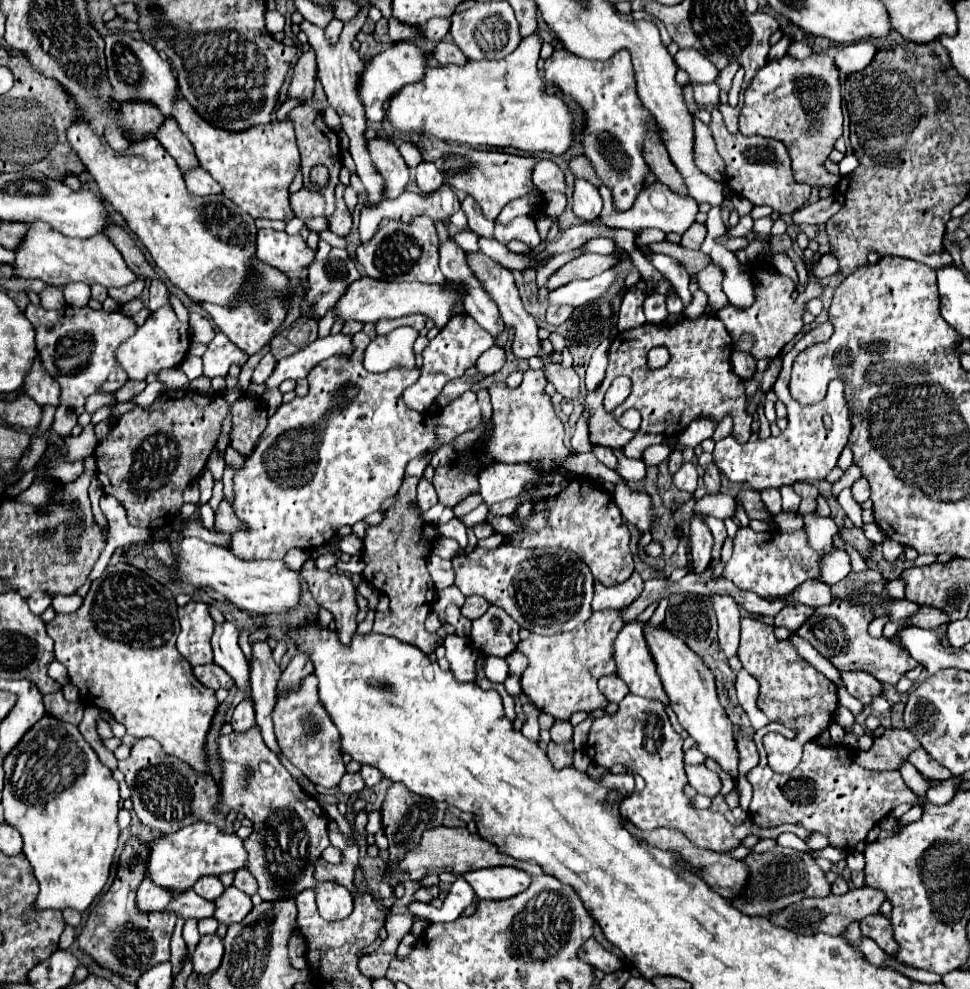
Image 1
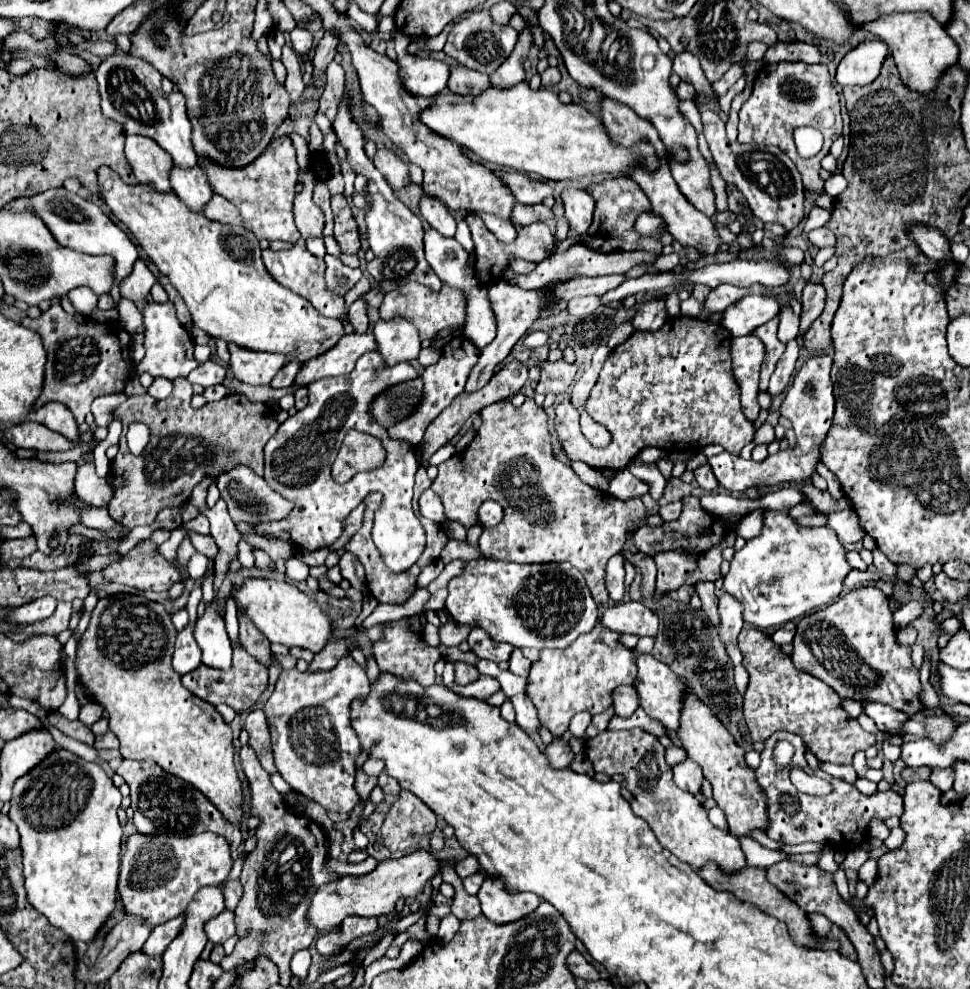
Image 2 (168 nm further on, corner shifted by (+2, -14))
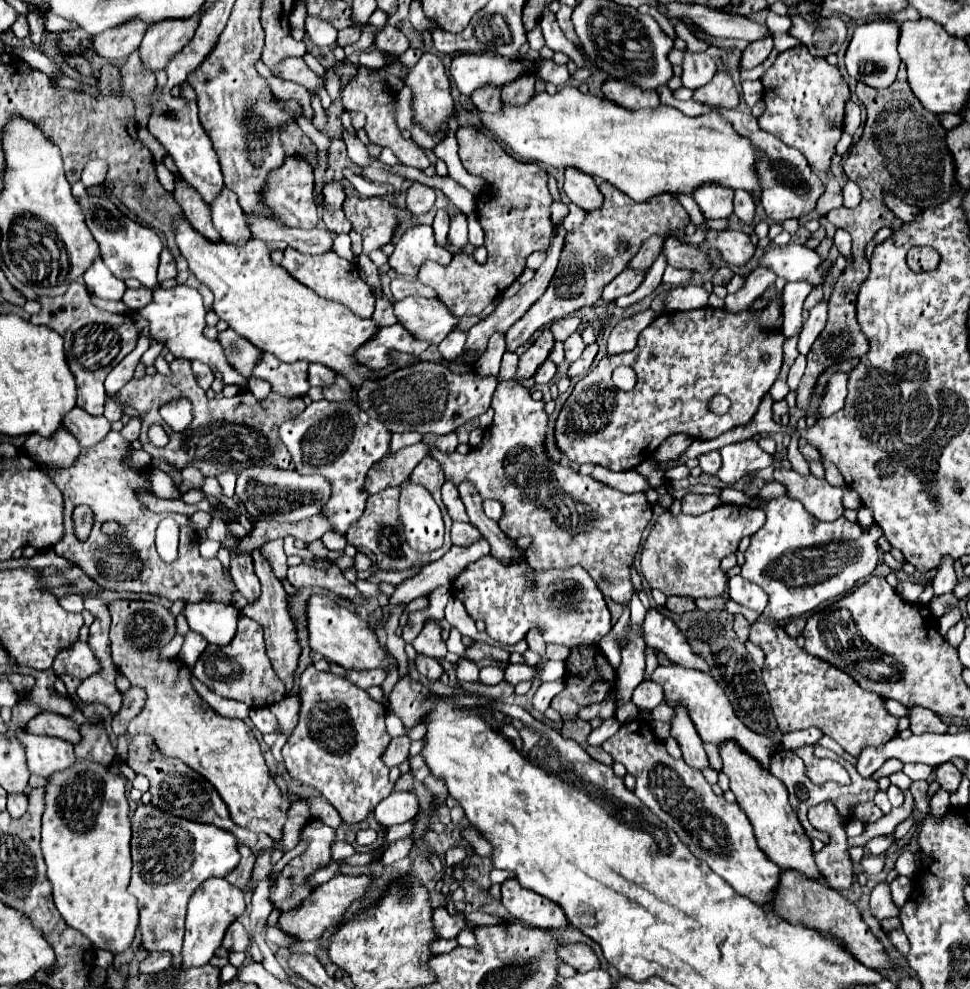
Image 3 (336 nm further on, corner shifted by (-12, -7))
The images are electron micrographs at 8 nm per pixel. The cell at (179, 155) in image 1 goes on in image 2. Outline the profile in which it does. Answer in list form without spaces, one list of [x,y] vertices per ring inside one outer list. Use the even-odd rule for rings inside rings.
[[[172,166],[170,174],[172,190],[180,196],[180,200],[196,212],[202,212],[202,206],[212,198],[212,190],[206,182],[206,176],[200,168],[188,168],[182,170],[180,166]]]

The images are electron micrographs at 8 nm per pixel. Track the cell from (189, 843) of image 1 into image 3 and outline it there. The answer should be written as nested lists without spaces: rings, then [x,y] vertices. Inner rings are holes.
[[[138,805],[132,813],[132,879],[128,891],[138,899],[140,907],[140,933],[142,933],[142,949],[152,951],[168,951],[172,955],[172,969],[182,967],[182,939],[184,939],[184,917],[190,895],[196,891],[200,883],[210,877],[228,875],[236,863],[240,861],[240,853],[236,849],[236,837],[230,831],[224,831],[214,825],[194,823],[188,819],[176,819],[166,811],[158,811],[154,805]]]

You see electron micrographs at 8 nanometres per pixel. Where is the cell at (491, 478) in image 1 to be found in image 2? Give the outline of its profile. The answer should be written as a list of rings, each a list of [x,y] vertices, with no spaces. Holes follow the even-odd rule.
[[[486,500],[486,502],[480,506],[480,524],[482,524],[484,528],[490,528],[490,526],[500,524],[502,518],[504,518],[504,510],[498,506],[498,502]]]

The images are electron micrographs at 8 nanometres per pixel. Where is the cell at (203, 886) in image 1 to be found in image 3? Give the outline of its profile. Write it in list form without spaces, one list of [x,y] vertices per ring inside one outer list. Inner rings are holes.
[[[206,879],[190,897],[188,903],[188,915],[186,915],[186,937],[184,937],[184,947],[182,947],[182,959],[184,967],[202,967],[206,965],[214,951],[220,947],[222,937],[226,929],[230,927],[232,921],[236,921],[246,909],[244,901],[244,891],[226,883],[226,879]]]

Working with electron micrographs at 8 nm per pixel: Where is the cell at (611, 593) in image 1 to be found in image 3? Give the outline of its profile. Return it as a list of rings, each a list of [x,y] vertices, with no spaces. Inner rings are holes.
[[[656,609],[648,611],[642,631],[644,631],[646,643],[654,651],[664,653],[672,663],[688,669],[704,671],[704,673],[710,671],[710,665],[700,655],[694,655],[690,643],[686,643],[686,635],[682,635],[682,631],[674,625],[674,621],[664,617]]]

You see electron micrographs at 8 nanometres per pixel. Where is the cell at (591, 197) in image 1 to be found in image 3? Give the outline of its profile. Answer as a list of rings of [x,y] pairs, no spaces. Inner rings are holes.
[[[566,169],[564,171],[564,193],[570,203],[592,211],[602,205],[602,193],[598,191],[592,175],[584,175],[578,169]]]

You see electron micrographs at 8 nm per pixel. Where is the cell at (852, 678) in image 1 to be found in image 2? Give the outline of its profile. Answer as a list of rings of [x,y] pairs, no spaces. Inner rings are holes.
[[[864,702],[862,708],[864,708],[864,714],[870,716],[882,732],[896,734],[900,724],[908,718],[904,712],[898,712],[892,706],[884,706],[880,702]]]

